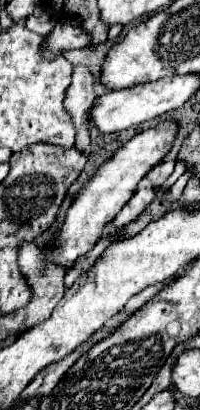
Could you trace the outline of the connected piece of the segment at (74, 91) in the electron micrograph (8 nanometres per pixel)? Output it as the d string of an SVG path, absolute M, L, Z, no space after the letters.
M86 66L72 68L72 86L66 92L66 110L74 118L74 126L78 130L76 148L82 152L90 152L90 126L86 126L86 106L94 102L94 76Z

